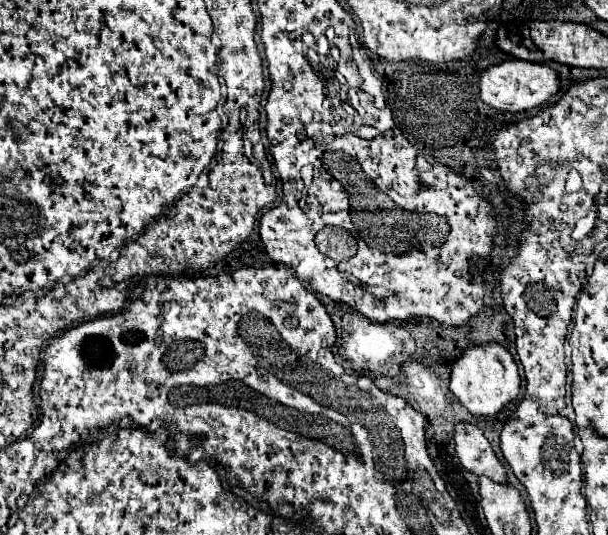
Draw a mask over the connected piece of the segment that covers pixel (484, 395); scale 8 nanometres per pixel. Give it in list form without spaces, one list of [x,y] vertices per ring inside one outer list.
[[[495,341],[485,345],[471,345],[451,365],[451,391],[473,415],[495,417],[509,401],[517,399],[521,391],[517,363],[513,361],[511,353]]]

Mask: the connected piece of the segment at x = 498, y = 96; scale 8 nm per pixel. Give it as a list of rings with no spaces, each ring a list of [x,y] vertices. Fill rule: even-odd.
[[[507,59],[499,65],[491,65],[481,71],[479,89],[483,103],[501,111],[529,111],[547,103],[559,89],[557,73],[541,63],[527,63],[519,59]]]

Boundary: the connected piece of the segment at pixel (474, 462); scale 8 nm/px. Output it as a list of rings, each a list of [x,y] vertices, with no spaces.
[[[471,423],[455,425],[455,451],[465,469],[471,473],[487,475],[495,481],[505,481],[507,471],[503,463],[497,459],[491,443],[483,435],[483,431]]]

